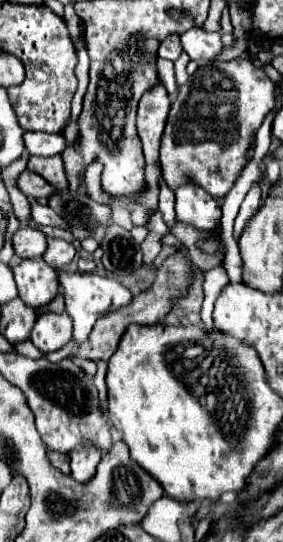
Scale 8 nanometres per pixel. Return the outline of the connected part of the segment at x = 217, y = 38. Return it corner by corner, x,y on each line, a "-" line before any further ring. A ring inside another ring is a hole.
187,30
181,36
181,44
191,60
215,60
215,56
219,56
223,50
221,36
227,32
231,30
217,30
217,32

